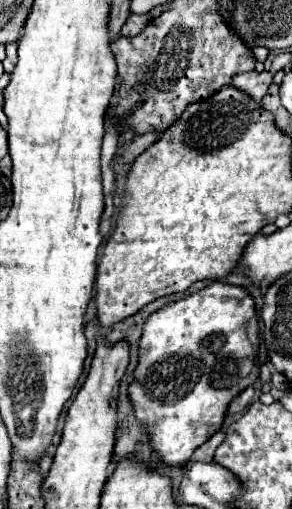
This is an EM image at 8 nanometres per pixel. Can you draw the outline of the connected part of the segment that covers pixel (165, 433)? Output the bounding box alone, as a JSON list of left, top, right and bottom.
[128,281,260,465]

